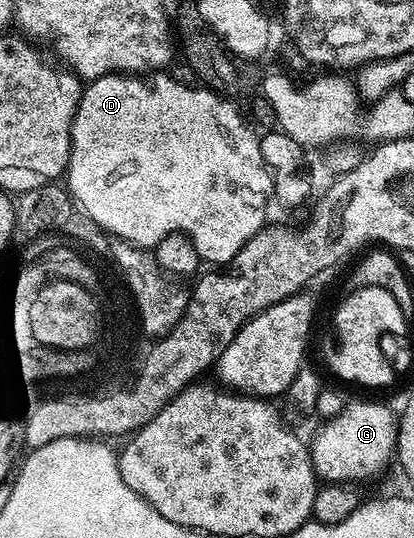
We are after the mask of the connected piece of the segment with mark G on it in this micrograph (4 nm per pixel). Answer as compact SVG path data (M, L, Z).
M347 402L339 415L321 424L314 444L309 444L314 474L330 485L358 485L361 479L374 479L396 455L398 419L382 403Z

